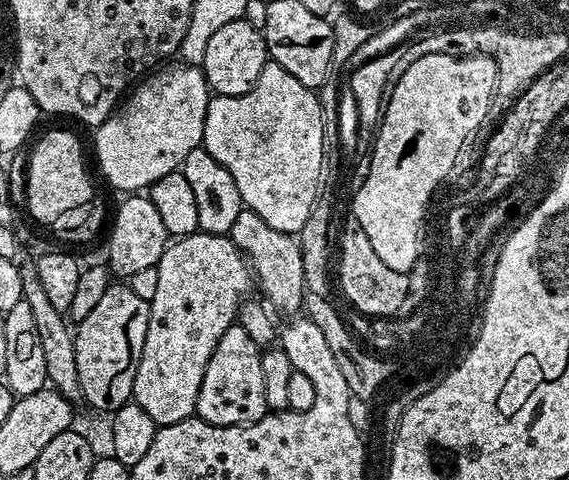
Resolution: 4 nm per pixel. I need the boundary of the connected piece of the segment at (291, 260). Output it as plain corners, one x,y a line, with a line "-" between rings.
244,208
237,212
237,220
233,220
233,228
229,235
231,243
242,252
251,268
254,281
257,283
257,290
264,294
268,307
280,310
287,316
295,316
303,310
303,296
308,291
305,280
305,264
301,264
301,248
299,239
294,234
277,232
257,212

